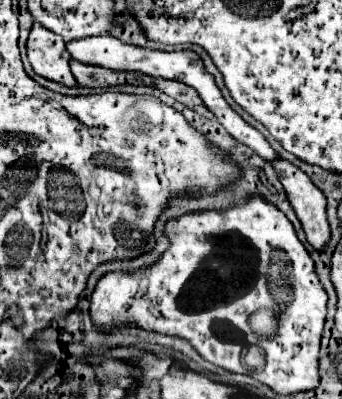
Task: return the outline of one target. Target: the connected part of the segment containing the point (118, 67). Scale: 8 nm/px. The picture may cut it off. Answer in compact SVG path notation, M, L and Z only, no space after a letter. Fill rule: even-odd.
M99 34L99 36L91 36L87 40L73 40L67 44L67 50L71 54L73 60L81 62L81 64L95 64L95 66L103 66L107 70L115 70L115 72L143 72L147 76L153 78L167 78L167 80L177 80L183 82L191 88L197 90L197 94L201 96L203 104L215 114L215 118L223 124L223 128L241 144L249 146L251 150L255 150L263 160L273 162L279 158L279 154L269 146L269 142L265 140L265 136L255 130L253 126L249 126L221 96L221 90L215 86L215 80L209 72L205 72L205 66L201 62L201 58L191 52L191 50L179 50L179 52L161 52L161 50L147 50L147 48L137 48L131 44L125 44L117 38L113 38L111 34Z

